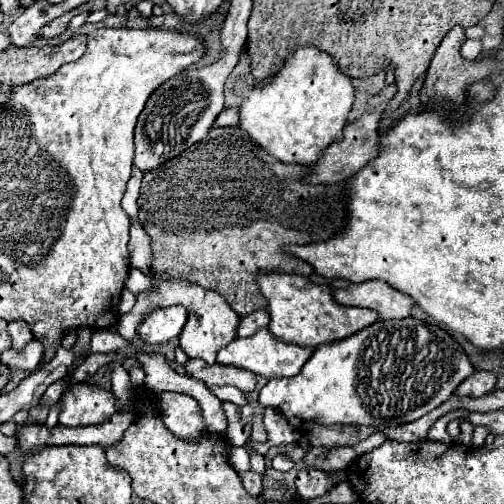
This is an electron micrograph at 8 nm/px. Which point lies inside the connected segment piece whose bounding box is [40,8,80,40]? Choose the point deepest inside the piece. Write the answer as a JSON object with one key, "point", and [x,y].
{"point":[58,25]}

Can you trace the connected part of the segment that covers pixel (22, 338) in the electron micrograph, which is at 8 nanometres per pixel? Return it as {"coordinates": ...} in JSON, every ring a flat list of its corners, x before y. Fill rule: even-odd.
{"coordinates":[[20,320,10,322,10,324,8,324,8,332,10,332,10,336,12,336,12,348,14,348,14,350,24,348,24,346,32,340,32,332,28,330,28,324,26,324,26,322,20,322]]}

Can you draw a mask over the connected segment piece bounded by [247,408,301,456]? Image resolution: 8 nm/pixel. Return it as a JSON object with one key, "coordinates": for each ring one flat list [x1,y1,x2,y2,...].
{"coordinates":[[274,408,264,410,264,426,268,430,268,440,265,443,252,443,247,447,248,452,255,451,265,456,269,447,276,444,299,444,301,439,300,432,294,432,288,420]]}

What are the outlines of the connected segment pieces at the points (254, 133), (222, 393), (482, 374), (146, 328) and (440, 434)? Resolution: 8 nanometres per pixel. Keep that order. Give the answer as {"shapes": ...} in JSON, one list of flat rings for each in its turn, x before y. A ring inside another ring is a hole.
{"shapes":[[[310,46,298,48,268,86,260,88,240,78,234,90,242,98,240,128,284,164,314,164,332,142,342,138,348,112,354,104,350,78,338,72,328,54]],[[214,386,212,388,212,392,222,400,222,402,232,402,232,404,236,404,236,406,244,406,246,404,246,396,238,390,238,388,234,388,234,386]],[[478,370,478,372,474,372,472,376,466,378,458,386,458,394,464,394,464,396,484,396,490,390,494,390,496,384,497,378,494,372]],[[184,306,158,308,146,314,138,328,138,336,146,344,162,344,182,332,182,326,188,320,188,312]],[[457,410,442,416,430,428,427,439,430,441,442,442,446,444,452,443,453,440,448,435,446,426,450,421,456,418,462,418,462,416,466,416,466,414,470,414,470,412,467,410]]]}

